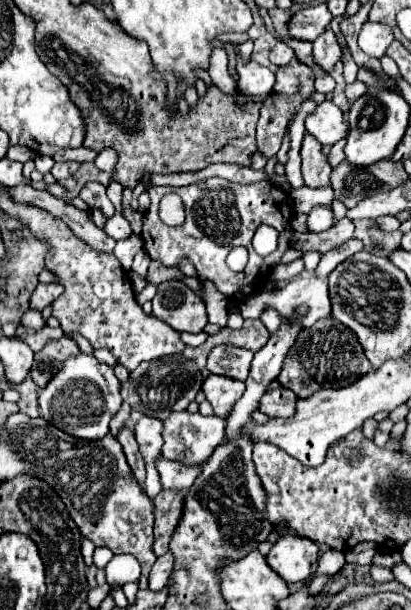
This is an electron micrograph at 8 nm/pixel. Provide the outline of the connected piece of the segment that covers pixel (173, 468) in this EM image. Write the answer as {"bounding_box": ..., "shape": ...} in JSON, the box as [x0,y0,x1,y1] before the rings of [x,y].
{"bounding_box":[157,458,201,492],"shape":[[[163,458],[157,460],[157,470],[159,470],[159,476],[161,476],[163,490],[175,490],[175,492],[189,488],[195,482],[197,474],[201,472],[199,468],[193,470],[189,466],[181,466],[179,462],[169,462],[169,460],[163,460]]]}

